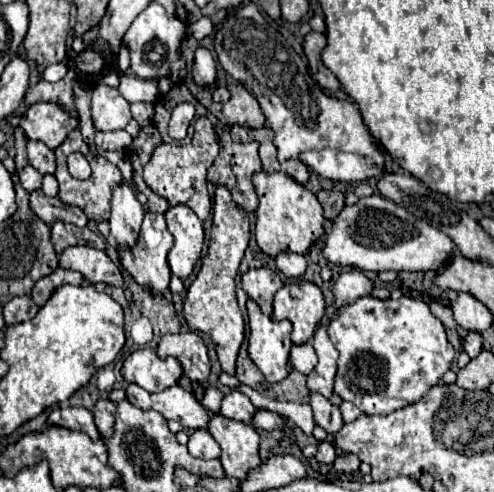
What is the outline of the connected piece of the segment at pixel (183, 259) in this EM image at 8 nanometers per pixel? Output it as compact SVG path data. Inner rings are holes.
M184 204L168 208L164 216L166 216L170 234L174 236L174 246L168 252L168 262L170 262L172 274L186 280L192 274L194 264L200 258L200 252L204 246L202 222Z

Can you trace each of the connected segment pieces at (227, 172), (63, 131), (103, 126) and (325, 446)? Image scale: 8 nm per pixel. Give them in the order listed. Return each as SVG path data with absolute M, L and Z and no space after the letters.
M216 122L216 132L218 132L218 138L220 138L220 146L222 148L220 148L220 154L214 160L212 168L208 170L208 180L212 180L214 184L226 186L232 192L234 202L242 210L254 212L258 208L258 196L256 196L254 186L252 186L252 176L254 176L254 172L260 172L262 170L262 162L258 158L258 142L250 142L250 144L236 144L236 142L232 142L228 126L222 126L220 122Z
M34 102L20 126L28 140L42 140L54 150L66 140L68 132L78 128L78 120L58 102Z
M96 86L92 94L92 120L96 130L120 130L130 122L130 104L120 96L118 88Z
M320 442L318 444L318 454L316 454L316 460L322 462L322 464L332 464L336 458L336 450L330 442Z

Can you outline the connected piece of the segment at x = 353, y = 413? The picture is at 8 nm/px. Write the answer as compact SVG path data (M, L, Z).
M342 402L340 406L340 412L342 412L342 420L344 422L354 422L362 412L360 412L360 408L356 408L352 402Z

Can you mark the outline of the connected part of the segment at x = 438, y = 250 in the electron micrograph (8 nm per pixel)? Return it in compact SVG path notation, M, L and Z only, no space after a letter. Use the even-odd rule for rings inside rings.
M380 194L360 198L354 206L346 206L336 220L332 220L330 232L326 234L324 256L340 266L358 266L362 270L406 270L406 272L424 272L440 270L456 254L456 246L446 234L420 222L402 206L396 206L392 200L386 200Z

